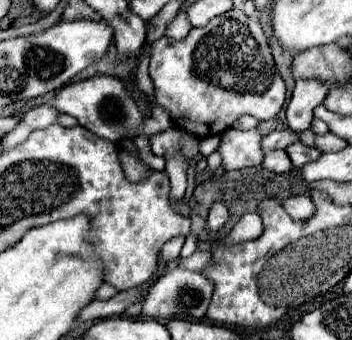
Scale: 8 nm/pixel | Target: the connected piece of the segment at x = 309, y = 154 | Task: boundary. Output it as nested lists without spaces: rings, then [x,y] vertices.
[[[300,141],[286,147],[286,151],[288,151],[288,157],[292,159],[294,167],[304,167],[304,163],[316,161],[321,155],[321,152],[315,147],[306,146]]]

